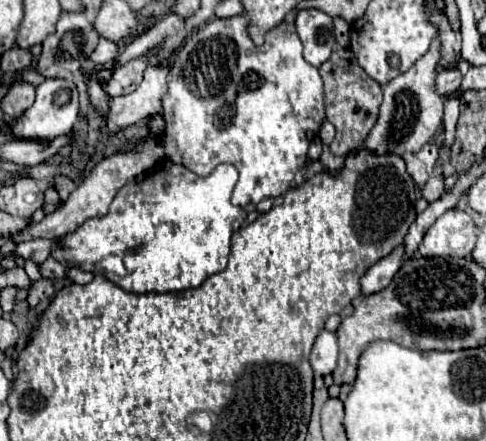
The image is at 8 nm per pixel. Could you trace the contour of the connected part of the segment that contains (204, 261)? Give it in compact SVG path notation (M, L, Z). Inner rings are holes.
M163 160L161 164L151 168L151 174L137 176L133 182L127 182L115 196L109 206L109 212L101 218L89 218L81 230L73 234L63 234L53 242L61 242L61 250L53 250L53 258L61 264L69 264L81 268L85 272L103 274L113 284L121 286L127 292L181 292L189 288L197 288L205 278L215 272L225 270L229 256L231 234L245 224L247 212L241 206L231 204L231 192L237 184L235 166L221 164L209 176L197 176L189 168ZM107 256L121 256L127 268L127 276L119 278L113 272L105 272L99 268L99 262Z

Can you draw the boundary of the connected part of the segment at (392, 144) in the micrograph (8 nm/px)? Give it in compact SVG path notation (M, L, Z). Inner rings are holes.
M433 42L431 50L419 58L405 74L399 74L383 88L383 104L379 108L379 120L367 136L363 148L369 148L377 154L395 152L399 156L407 152L419 152L427 144L437 128L443 122L443 98L435 92L435 74L439 68L439 42Z

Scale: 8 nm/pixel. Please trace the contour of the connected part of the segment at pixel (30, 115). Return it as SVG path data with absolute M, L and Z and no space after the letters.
M49 78L37 86L37 96L35 96L33 106L29 106L29 110L25 110L25 114L21 114L21 118L17 118L17 122L13 122L9 130L15 138L49 142L73 130L73 124L77 122L77 112L79 112L79 100L77 100L75 84L69 80Z

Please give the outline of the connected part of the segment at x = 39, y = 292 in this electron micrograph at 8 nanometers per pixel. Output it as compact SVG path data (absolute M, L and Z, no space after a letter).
M45 278L37 280L37 282L31 286L31 290L29 290L29 296L27 296L29 308L35 308L35 306L37 306L41 300L45 300L45 298L51 298L51 296L53 296L53 292L55 292L55 288L53 288L53 284L51 284L49 280L45 280Z

